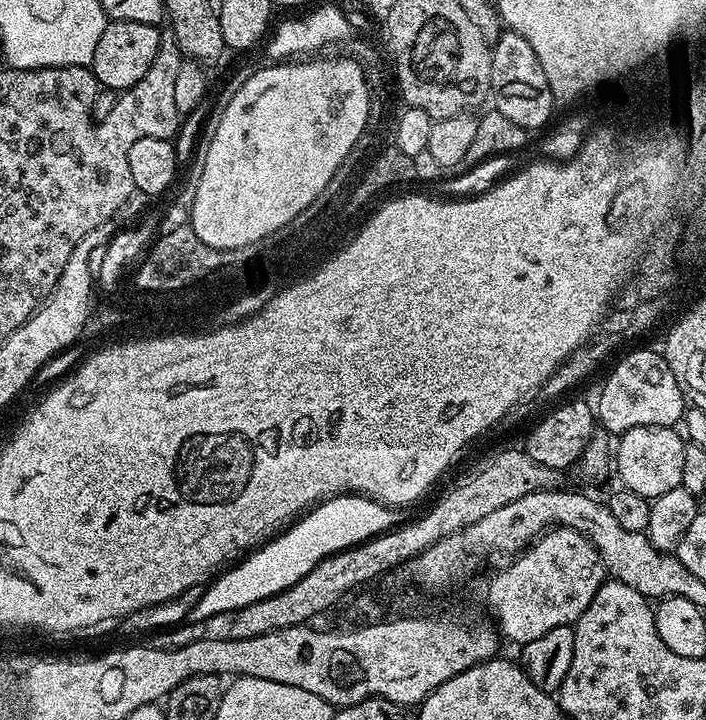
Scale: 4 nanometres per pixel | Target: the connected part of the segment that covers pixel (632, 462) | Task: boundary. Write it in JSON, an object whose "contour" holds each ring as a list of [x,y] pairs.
{"contour":[[[638,426],[619,433],[614,444],[614,472],[620,475],[619,483],[634,494],[645,496],[649,502],[657,500],[666,490],[682,485],[682,458],[685,437],[675,427]]]}

